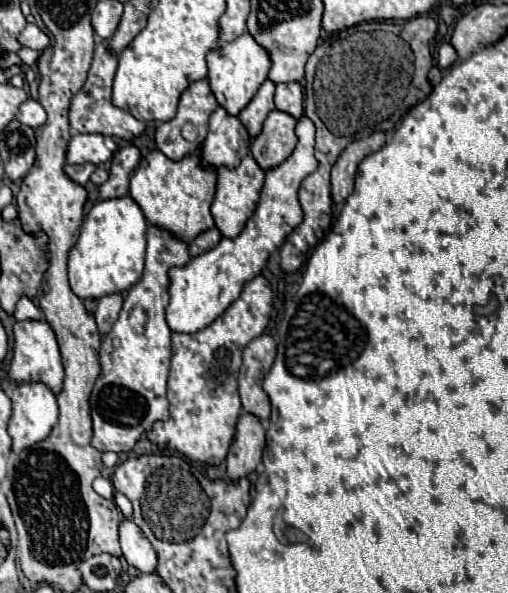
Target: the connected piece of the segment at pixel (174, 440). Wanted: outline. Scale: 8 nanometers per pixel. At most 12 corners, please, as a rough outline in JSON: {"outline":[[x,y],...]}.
{"outline":[[258,275],[216,321],[172,333],[170,419],[150,443],[220,465],[242,413],[244,343],[272,289]]}

